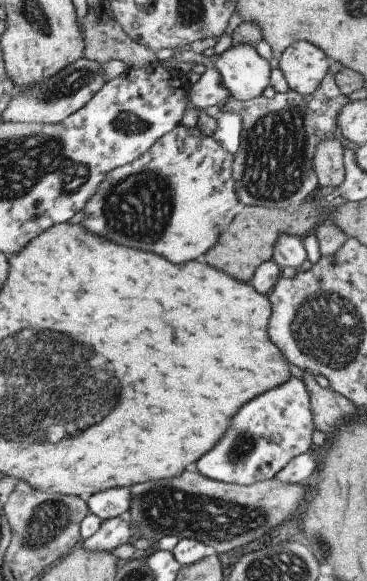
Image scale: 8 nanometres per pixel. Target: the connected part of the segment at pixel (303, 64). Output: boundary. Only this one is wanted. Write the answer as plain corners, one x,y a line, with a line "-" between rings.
302,40
290,46
279,58
289,88
301,95
314,94
326,70
326,54
314,42

